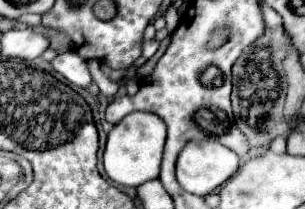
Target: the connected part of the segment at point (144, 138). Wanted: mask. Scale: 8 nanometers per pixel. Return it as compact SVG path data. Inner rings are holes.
M152 112L128 114L108 134L104 150L104 170L108 178L120 186L132 186L132 188L138 188L140 184L158 178L164 142L166 142L166 124L160 116Z

